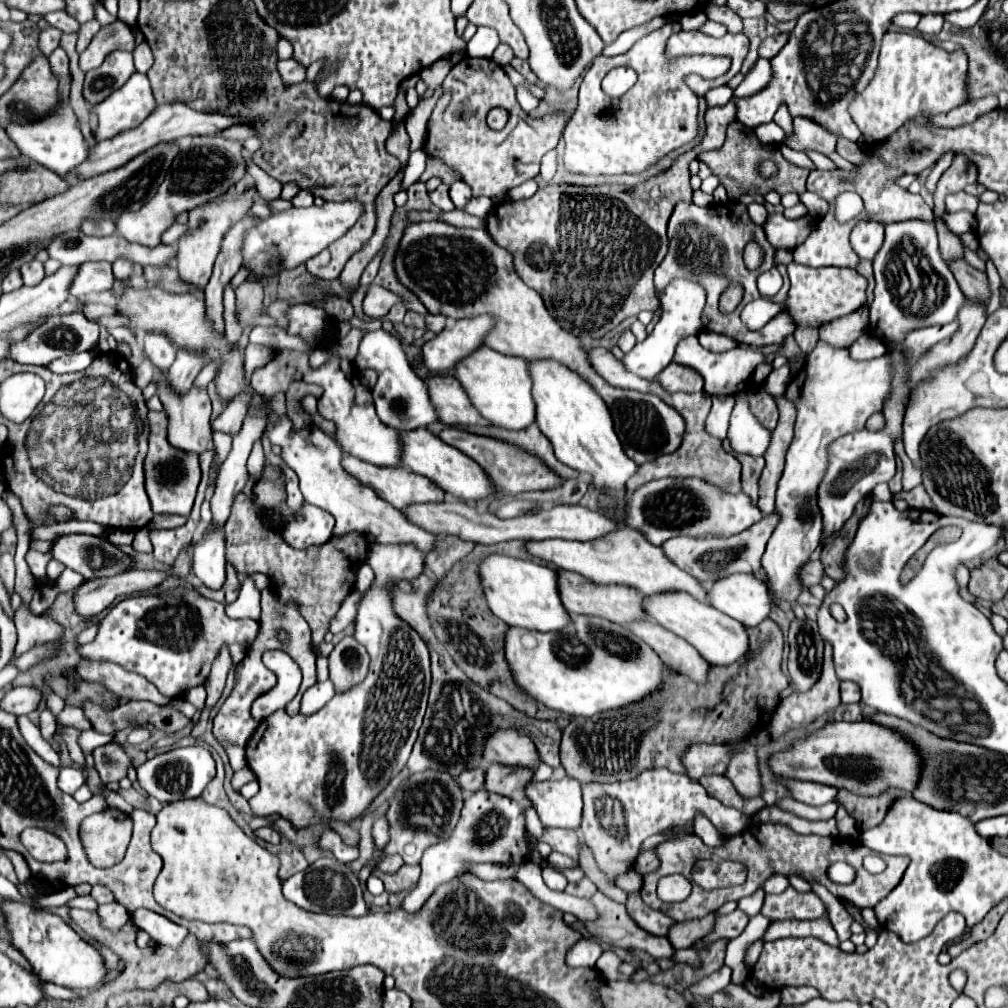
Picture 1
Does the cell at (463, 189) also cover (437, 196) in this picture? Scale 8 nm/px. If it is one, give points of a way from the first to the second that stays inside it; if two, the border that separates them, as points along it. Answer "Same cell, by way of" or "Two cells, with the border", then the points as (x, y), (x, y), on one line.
Two cells, with the border (449, 185), (449, 195), (452, 199), (452, 202), (454, 203), (455, 208)

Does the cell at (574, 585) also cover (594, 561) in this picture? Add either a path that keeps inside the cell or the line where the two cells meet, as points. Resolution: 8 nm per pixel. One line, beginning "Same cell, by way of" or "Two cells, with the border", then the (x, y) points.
Two cells, with the border (555, 568), (575, 572), (594, 584), (631, 586), (639, 590), (643, 597)

